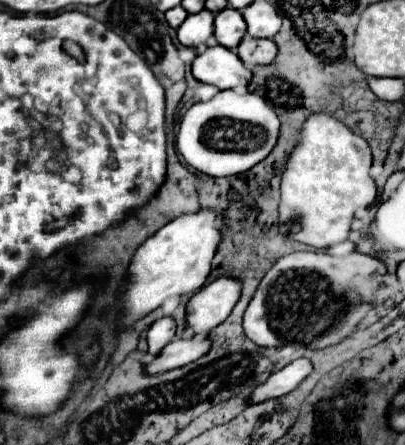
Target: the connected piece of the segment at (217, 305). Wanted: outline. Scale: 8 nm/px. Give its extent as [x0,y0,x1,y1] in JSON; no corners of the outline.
[185,278,239,336]

